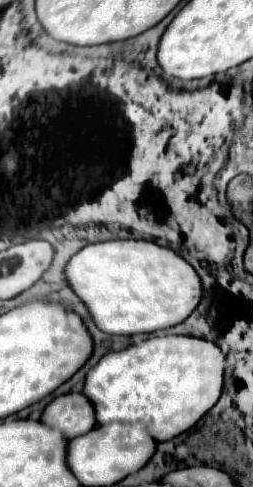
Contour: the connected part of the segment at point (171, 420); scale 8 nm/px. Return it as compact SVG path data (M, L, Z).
M152 336L118 352L108 352L86 374L82 394L90 398L98 424L140 422L156 442L192 428L220 398L224 354L208 340L192 336Z

